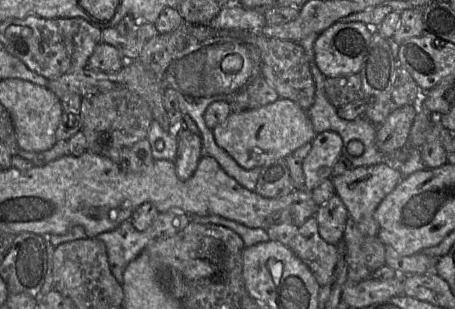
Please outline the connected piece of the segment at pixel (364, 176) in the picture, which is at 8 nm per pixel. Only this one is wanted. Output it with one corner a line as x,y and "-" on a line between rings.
380,163
368,167
356,167
331,179
336,194
343,201
348,215
354,220
360,232
364,236
377,236
379,224
374,218
374,212
385,196
403,179
399,170
386,163

